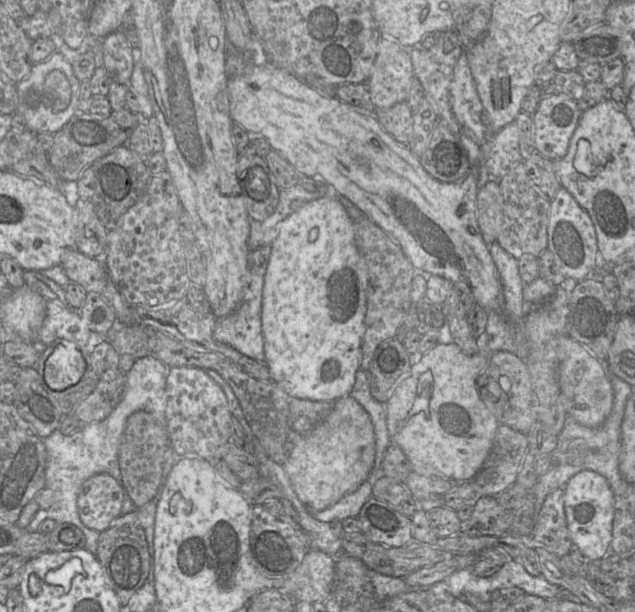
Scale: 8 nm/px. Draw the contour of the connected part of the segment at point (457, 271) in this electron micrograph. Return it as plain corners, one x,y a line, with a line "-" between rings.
269,62
260,65
247,63
244,66
244,73
228,77
227,89
229,94
230,115
234,123
242,126
247,132
256,132
265,137
271,144
273,150
279,152
298,172
312,177
317,183
329,184
338,193
350,199
365,216
382,228
399,244
416,271
424,271
448,279
460,292
471,294
475,302
488,311
500,309
502,292
501,281
490,254
489,246
483,240
476,216
476,199
479,191
477,186
477,168
470,168
469,173
458,182
444,183
436,180
423,169
419,158
410,151
409,147
396,141
381,127
375,117
375,113
364,112
359,108
339,100
337,97
324,97
295,75

